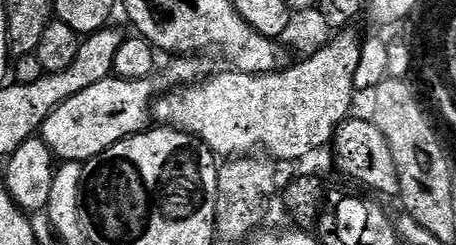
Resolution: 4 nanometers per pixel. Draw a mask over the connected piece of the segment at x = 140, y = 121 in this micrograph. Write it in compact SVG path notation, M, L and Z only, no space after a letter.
M112 76L85 88L85 92L77 92L77 96L65 100L65 104L61 104L47 117L41 131L43 143L49 147L51 153L55 155L60 163L85 163L93 156L105 152L105 148L117 144L123 138L132 138L134 134L143 133L144 130L148 129L153 118L153 103L157 97L155 81L154 77L142 78L141 80L125 80Z

